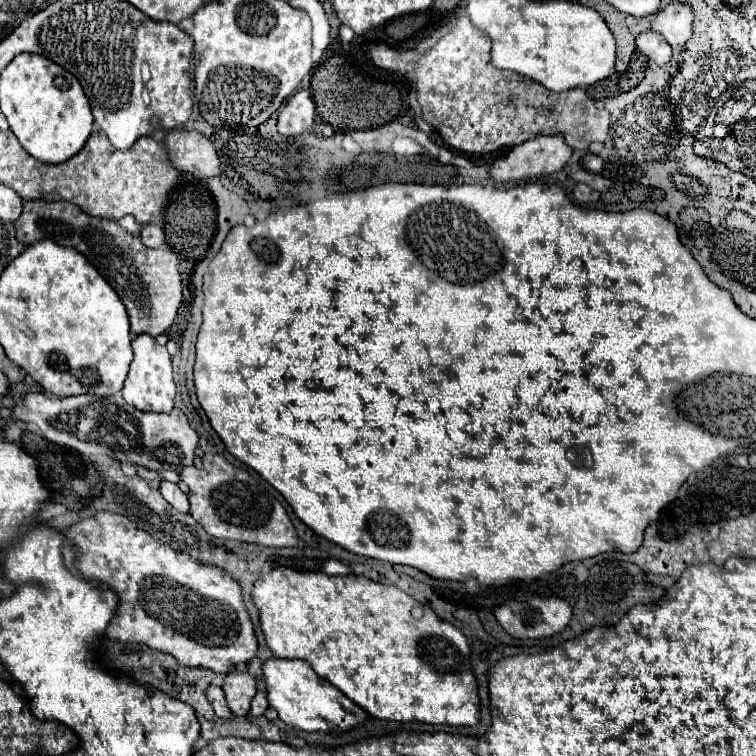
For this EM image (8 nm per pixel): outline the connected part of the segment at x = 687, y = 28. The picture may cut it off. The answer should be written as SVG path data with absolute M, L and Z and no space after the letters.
M672 4L654 14L652 30L662 34L670 46L684 46L692 36L692 8L686 4Z

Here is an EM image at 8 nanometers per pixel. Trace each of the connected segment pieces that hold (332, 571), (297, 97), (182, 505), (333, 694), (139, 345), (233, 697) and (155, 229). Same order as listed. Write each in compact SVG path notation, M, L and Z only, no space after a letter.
M328 558L324 564L322 564L322 572L328 574L328 576L346 575L350 570L348 566L344 566L342 562L334 560L334 558Z
M298 90L278 114L278 132L282 136L298 136L314 126L316 106L308 90Z
M162 480L160 490L162 490L162 496L166 498L166 502L172 504L178 512L184 512L184 514L188 512L188 496L186 496L174 482Z
M272 658L264 662L262 666L264 678L266 678L266 690L268 690L268 702L278 712L278 718L292 726L294 730L302 732L324 732L330 734L334 730L354 730L360 724L364 724L370 716L366 710L362 710L358 704L354 704L350 698L346 698L336 686L332 686L328 680L320 678L308 662L304 660L280 660Z
M148 334L134 338L132 350L134 350L134 360L130 364L130 370L128 370L124 388L122 388L124 400L128 404L132 404L134 408L144 410L144 412L168 412L168 410L172 410L176 388L174 388L174 380L172 380L172 362L170 362L168 350L164 346L160 346Z
M230 672L224 678L224 692L230 710L236 716L248 716L250 702L256 694L256 678L248 672Z
M158 224L142 228L142 242L148 248L160 248L164 244L164 230Z

